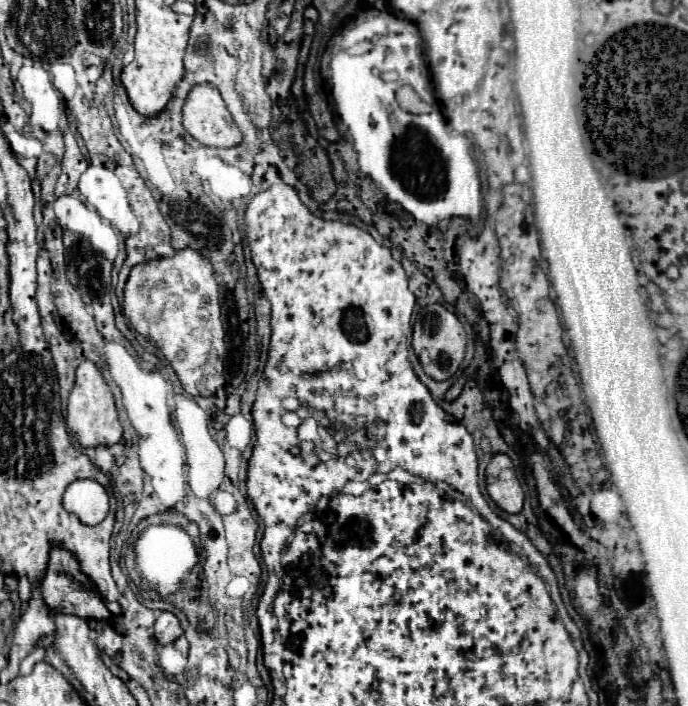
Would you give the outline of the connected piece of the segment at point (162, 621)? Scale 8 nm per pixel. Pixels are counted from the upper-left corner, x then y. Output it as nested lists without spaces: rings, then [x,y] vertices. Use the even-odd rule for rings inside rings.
[[[173,612],[159,614],[159,618],[155,620],[155,638],[157,638],[157,642],[171,644],[179,636],[183,636],[183,628],[181,628],[177,616]]]

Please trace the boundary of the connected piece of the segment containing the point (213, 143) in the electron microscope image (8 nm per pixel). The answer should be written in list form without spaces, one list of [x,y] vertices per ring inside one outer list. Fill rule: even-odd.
[[[199,84],[189,92],[183,106],[183,128],[211,148],[233,148],[243,140],[223,98],[211,84]]]

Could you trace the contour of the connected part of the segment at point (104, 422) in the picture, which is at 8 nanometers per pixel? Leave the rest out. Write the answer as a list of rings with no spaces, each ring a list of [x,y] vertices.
[[[89,360],[81,362],[77,368],[77,380],[75,380],[75,386],[69,394],[65,422],[67,422],[67,428],[79,440],[79,444],[85,448],[87,446],[111,446],[111,444],[117,444],[121,440],[123,426],[117,420],[113,394],[111,394],[107,382],[103,380],[101,372],[97,370],[97,366]]]

